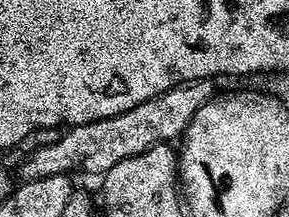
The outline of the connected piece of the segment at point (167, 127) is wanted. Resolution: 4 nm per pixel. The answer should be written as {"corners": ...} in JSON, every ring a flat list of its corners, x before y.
{"corners":[[194,79,157,97,149,97,149,101,133,105,133,109,125,109,125,113,117,113,113,117,89,121,76,127,68,126,60,139,37,148,20,165,18,178,23,181,44,179,54,175,71,175,75,171,102,177,109,169,113,169,113,165,117,165,117,161,125,161,125,157,137,157,137,153,145,153,145,149,153,145,178,140,187,130,189,121,193,121,197,109,215,98,216,94,214,79]]}

